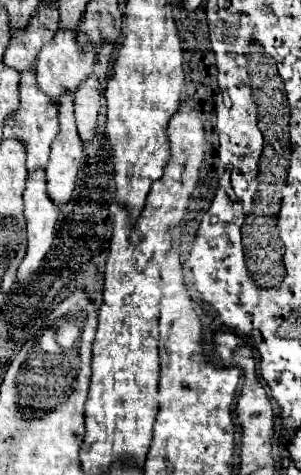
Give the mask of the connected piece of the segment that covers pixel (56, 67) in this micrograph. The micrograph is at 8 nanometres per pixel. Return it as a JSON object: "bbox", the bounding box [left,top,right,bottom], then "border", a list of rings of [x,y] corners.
{"bbox":[36,31,94,101],"border":[[[58,31],[52,39],[52,43],[44,45],[38,63],[36,63],[36,81],[40,89],[54,101],[58,101],[64,93],[76,93],[78,87],[92,75],[94,69],[94,51],[84,51],[76,43],[76,35],[64,35],[64,31]]]}

